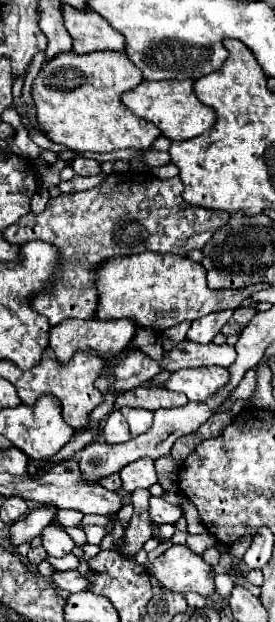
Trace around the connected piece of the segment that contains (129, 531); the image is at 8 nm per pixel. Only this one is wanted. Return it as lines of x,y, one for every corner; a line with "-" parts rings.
148,490
132,492
132,498
130,500
134,504
134,514
132,514
132,520
130,520
130,524
126,528
124,544
118,550
122,558
134,560
136,554
142,550
144,542
152,538
152,532
150,532
150,516
146,512
148,498
150,498
150,492

